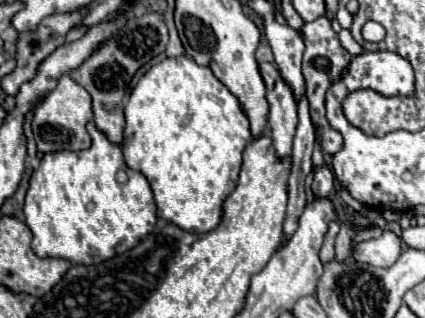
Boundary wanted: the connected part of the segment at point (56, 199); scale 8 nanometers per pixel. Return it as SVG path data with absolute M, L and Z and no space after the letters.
M89 124L87 130L93 140L91 148L81 152L45 154L39 168L31 176L23 212L25 224L33 232L31 248L39 258L65 258L81 266L105 262L137 246L137 242L141 242L141 238L145 238L145 234L149 234L157 222L157 208L147 178L141 172L125 166L121 148L111 144L107 136L95 128L95 124Z

